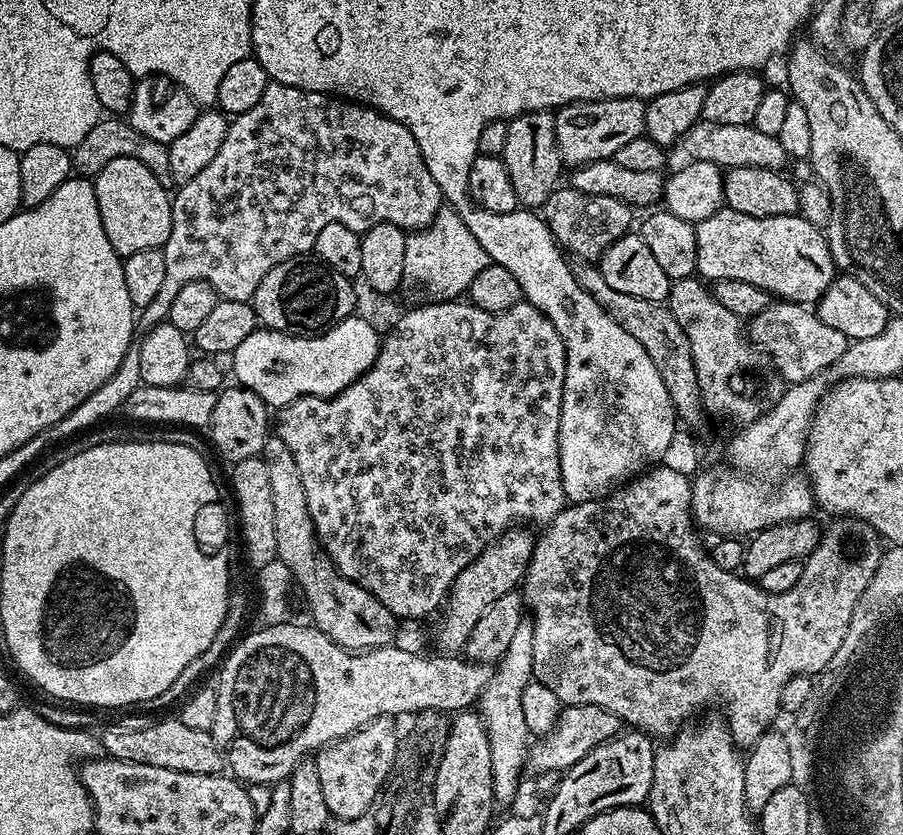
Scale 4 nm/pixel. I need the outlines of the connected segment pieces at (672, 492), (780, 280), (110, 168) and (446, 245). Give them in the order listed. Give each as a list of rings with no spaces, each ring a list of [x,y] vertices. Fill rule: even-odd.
[[[663,466],[653,467],[635,480],[628,481],[623,488],[617,488],[605,500],[566,506],[545,531],[549,532],[540,541],[535,541],[532,561],[528,563],[526,573],[526,600],[534,617],[531,679],[546,686],[546,690],[550,690],[550,694],[554,694],[561,705],[598,706],[614,713],[621,721],[628,723],[629,720],[632,723],[629,725],[652,734],[652,688],[656,688],[656,684],[668,684],[668,676],[672,676],[668,660],[672,660],[672,664],[684,664],[684,660],[692,660],[692,664],[708,664],[708,656],[712,656],[712,644],[708,644],[708,640],[728,640],[728,644],[740,644],[740,632],[736,632],[736,628],[744,624],[744,616],[740,616],[740,584],[736,584],[736,574],[714,566],[711,555],[696,545],[688,518],[688,511],[691,513],[694,508],[694,490],[688,483],[689,477],[674,470]],[[684,644],[696,644],[696,648],[688,648],[688,656],[684,656]]]
[[[727,206],[721,207],[719,212],[695,225],[696,272],[708,282],[750,282],[785,301],[815,305],[832,285],[838,269],[832,262],[833,249],[828,248],[823,234],[806,220],[809,219],[800,214],[754,218]]]
[[[114,158],[114,162],[106,162],[106,166],[102,166],[102,170],[95,173],[94,183],[98,214],[102,214],[106,238],[110,238],[110,246],[114,246],[120,257],[138,254],[138,250],[163,249],[172,229],[172,196],[164,189],[167,188],[165,181],[150,174],[150,170],[146,170],[146,166],[138,158]]]
[[[447,206],[437,208],[427,223],[406,235],[404,275],[409,281],[412,279],[425,284],[432,295],[429,297],[432,298],[452,302],[463,297],[474,278],[478,278],[478,274],[486,270],[489,262],[486,250],[482,250],[482,242],[478,242],[478,238],[470,234],[460,215]]]

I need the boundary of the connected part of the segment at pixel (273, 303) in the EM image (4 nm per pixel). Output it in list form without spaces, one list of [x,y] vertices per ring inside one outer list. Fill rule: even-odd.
[[[297,258],[274,266],[274,270],[262,278],[250,303],[257,321],[265,329],[289,334],[319,334],[353,315],[356,296],[352,293],[352,284],[349,277],[326,267],[319,259]]]

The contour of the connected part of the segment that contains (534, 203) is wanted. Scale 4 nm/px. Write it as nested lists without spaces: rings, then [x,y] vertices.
[[[548,110],[521,112],[507,121],[508,133],[502,159],[514,186],[517,205],[539,209],[557,187],[562,161],[556,141],[556,117]]]

